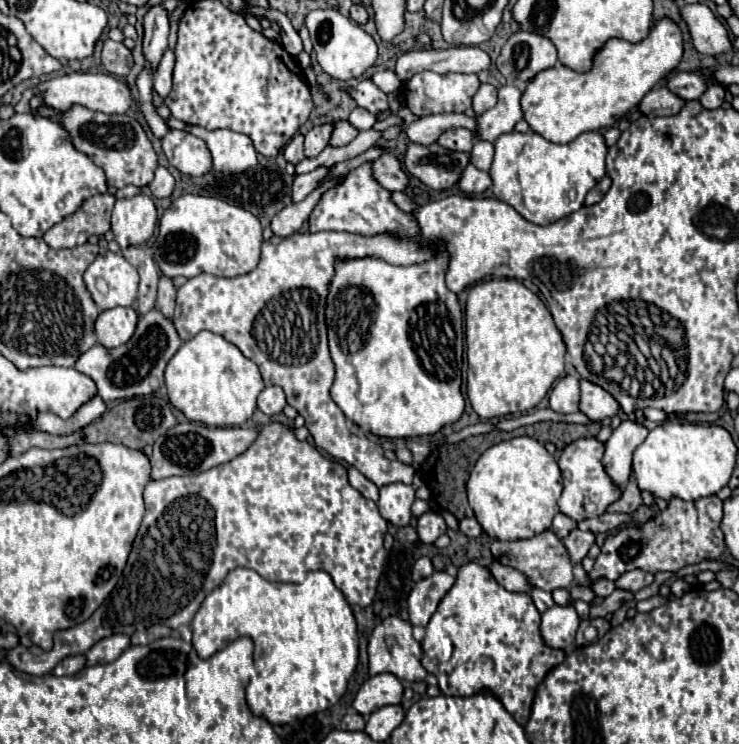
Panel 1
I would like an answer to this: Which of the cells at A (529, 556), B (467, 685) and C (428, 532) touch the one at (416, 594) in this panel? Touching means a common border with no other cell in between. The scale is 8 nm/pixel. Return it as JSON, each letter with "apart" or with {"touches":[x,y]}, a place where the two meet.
{"A":"apart","B":{"touches":[440,600]},"C":"apart"}

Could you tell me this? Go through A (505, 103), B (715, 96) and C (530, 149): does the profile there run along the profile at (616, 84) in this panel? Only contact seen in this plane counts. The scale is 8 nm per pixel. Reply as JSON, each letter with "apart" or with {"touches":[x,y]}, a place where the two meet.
{"A":{"touches":[521,105]},"B":"apart","C":{"touches":[565,142]}}

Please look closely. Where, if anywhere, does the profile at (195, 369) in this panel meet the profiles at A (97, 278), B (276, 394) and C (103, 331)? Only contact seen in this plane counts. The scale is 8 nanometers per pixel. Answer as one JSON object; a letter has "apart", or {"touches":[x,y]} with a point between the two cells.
{"A":"apart","B":{"touches":[258,395]},"C":"apart"}

